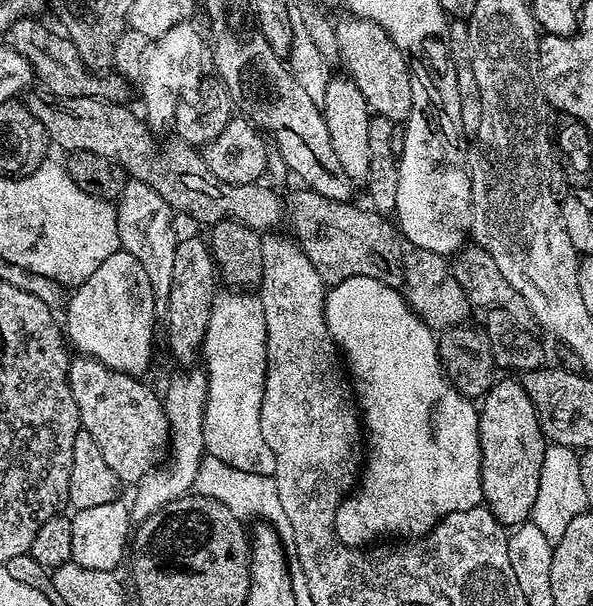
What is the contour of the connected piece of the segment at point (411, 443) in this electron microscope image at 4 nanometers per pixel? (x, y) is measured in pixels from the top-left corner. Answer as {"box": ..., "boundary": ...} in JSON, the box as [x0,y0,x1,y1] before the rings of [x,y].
{"box":[325,277,483,546],"boundary":[[[350,277],[339,285],[330,286],[325,303],[325,319],[329,335],[335,340],[340,354],[345,358],[346,368],[353,378],[353,392],[357,398],[357,409],[361,414],[361,425],[365,430],[365,464],[357,488],[343,498],[337,507],[335,516],[335,534],[343,545],[362,546],[376,539],[414,539],[423,537],[444,517],[457,511],[469,511],[483,505],[483,488],[481,487],[481,447],[479,446],[479,411],[476,402],[470,397],[463,397],[451,386],[451,381],[439,362],[439,343],[436,334],[405,303],[405,299],[393,287],[385,287],[372,277]]]}

